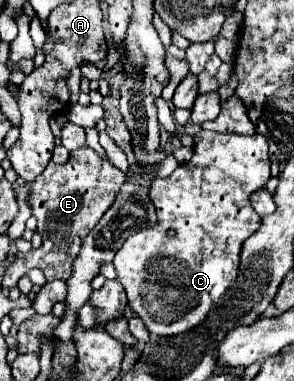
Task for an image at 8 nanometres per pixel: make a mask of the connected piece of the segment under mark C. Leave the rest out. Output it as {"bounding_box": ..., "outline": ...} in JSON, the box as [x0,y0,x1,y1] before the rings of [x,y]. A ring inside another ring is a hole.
{"bounding_box":[113,131,271,337],"outline":[[[199,131],[193,141],[193,157],[187,163],[181,163],[169,177],[157,177],[153,181],[149,197],[157,209],[157,225],[131,235],[113,259],[117,281],[127,293],[127,305],[143,319],[149,333],[161,337],[179,335],[199,325],[235,283],[241,245],[261,227],[261,217],[253,211],[249,195],[263,189],[271,177],[267,139],[259,133],[245,137]],[[169,229],[175,229],[177,235],[167,237]]]}

